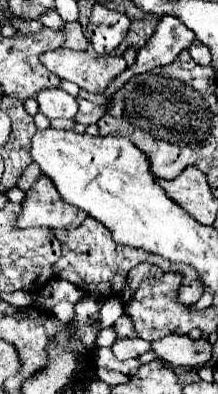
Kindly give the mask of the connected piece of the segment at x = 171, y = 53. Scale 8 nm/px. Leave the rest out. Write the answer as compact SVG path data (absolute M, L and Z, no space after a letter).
M163 17L159 21L155 33L151 35L151 39L139 49L137 61L131 67L127 67L119 77L115 77L115 81L111 81L111 87L107 87L107 91L103 91L101 95L91 95L91 93L81 89L79 97L87 99L95 105L107 103L133 75L147 73L149 69L173 63L177 59L177 55L193 43L193 39L195 39L193 31L183 27L183 23L179 19Z

